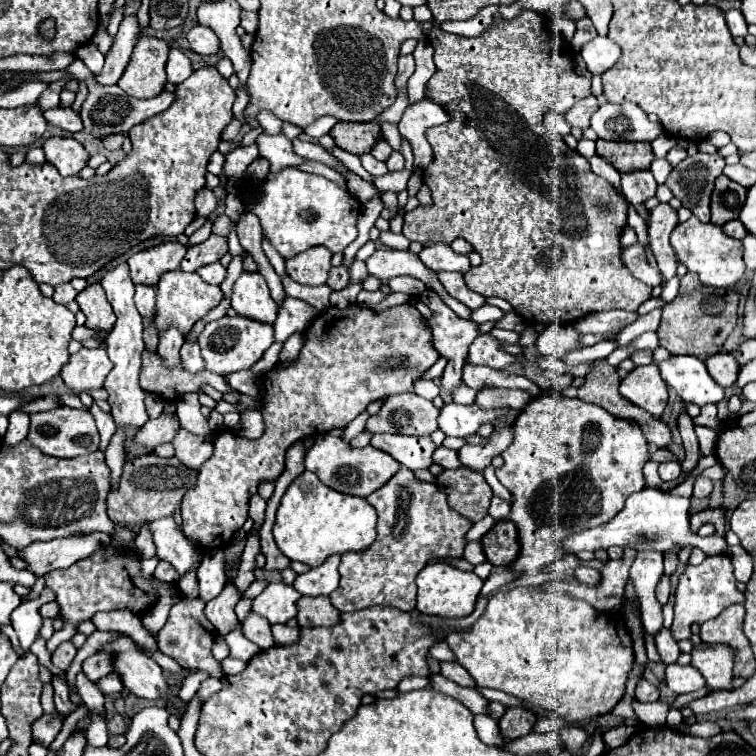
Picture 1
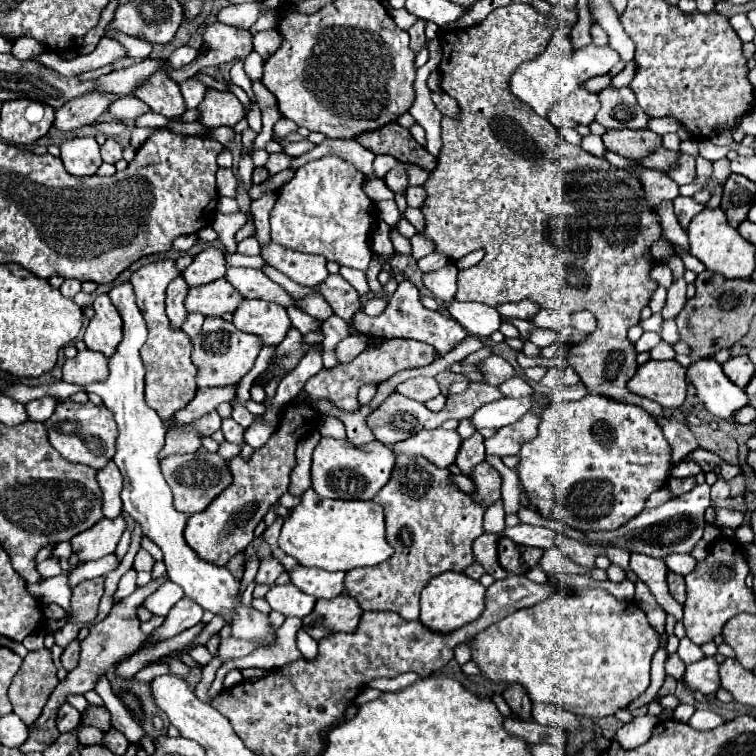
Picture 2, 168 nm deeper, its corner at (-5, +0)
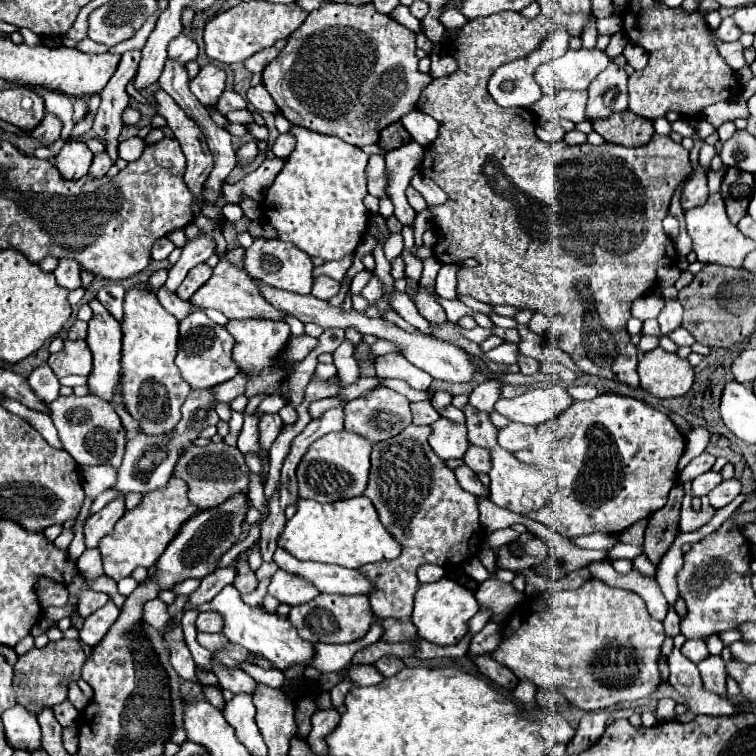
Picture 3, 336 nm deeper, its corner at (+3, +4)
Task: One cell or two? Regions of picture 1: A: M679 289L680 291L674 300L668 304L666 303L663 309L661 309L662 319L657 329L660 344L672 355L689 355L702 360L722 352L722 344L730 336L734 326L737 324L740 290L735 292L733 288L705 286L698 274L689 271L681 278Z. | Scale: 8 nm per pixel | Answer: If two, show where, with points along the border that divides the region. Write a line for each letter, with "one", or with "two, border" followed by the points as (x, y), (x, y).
A: one

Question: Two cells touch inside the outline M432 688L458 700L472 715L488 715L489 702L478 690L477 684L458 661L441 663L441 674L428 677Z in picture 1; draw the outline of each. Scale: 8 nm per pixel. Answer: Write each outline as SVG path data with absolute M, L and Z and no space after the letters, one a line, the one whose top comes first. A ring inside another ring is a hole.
M458 661L441 663L441 675L464 687L477 687L477 684Z
M431 673L428 679L431 681L432 688L458 700L466 706L467 710L470 710L472 715L489 714L489 702L476 690L476 687L464 687L444 678L441 674Z

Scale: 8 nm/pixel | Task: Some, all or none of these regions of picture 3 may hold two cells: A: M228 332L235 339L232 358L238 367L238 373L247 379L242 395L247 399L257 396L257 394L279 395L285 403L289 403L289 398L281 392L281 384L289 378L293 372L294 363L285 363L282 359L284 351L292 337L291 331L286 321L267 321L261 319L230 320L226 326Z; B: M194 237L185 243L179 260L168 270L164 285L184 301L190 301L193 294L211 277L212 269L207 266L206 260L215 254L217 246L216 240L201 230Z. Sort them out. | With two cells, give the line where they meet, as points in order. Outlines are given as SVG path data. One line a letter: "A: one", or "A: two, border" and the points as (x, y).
A: one
B: two, border (205, 263), (198, 263), (192, 268), (182, 279), (176, 288), (176, 292)

